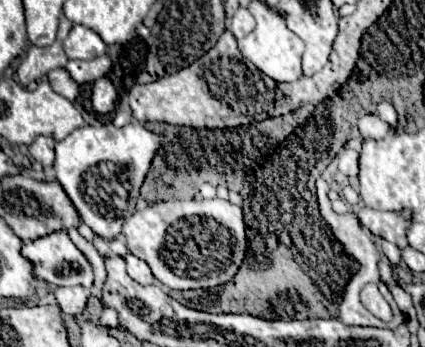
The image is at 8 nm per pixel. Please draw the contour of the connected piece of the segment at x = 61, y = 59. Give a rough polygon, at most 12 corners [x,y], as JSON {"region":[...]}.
{"region":[[63,16],[51,46],[29,46],[17,78],[21,86],[65,68],[63,40],[71,22]]}

